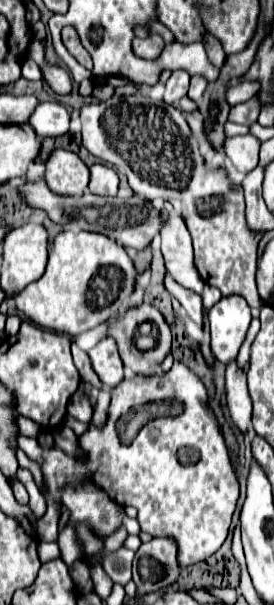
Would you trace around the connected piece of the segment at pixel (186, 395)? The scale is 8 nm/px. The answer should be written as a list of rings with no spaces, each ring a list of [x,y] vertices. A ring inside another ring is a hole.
[[[174,364],[170,372],[162,372],[150,378],[136,376],[134,380],[124,380],[112,390],[112,402],[108,408],[106,424],[102,428],[88,426],[86,434],[78,438],[80,448],[84,450],[86,458],[72,458],[70,454],[64,454],[60,448],[44,448],[34,438],[18,436],[18,446],[26,452],[26,456],[40,464],[44,474],[44,486],[42,494],[46,498],[46,514],[37,522],[37,537],[40,541],[53,542],[59,533],[51,533],[59,522],[59,508],[62,506],[62,494],[60,490],[72,484],[86,484],[92,482],[94,486],[102,488],[112,502],[118,502],[122,506],[133,506],[137,509],[137,520],[141,527],[150,527],[150,535],[153,537],[172,538],[178,544],[178,562],[180,568],[186,568],[190,564],[202,562],[210,558],[226,540],[230,532],[230,522],[240,498],[240,484],[236,478],[236,472],[230,462],[228,446],[224,442],[222,430],[218,426],[218,420],[214,416],[214,410],[208,404],[208,392],[202,384],[202,380],[188,370],[184,364]],[[162,402],[182,402],[182,414],[178,416],[158,416],[150,420],[140,434],[134,438],[132,444],[124,446],[120,444],[120,438],[116,434],[116,420],[128,412],[134,406],[146,406],[146,404],[162,404]]]

